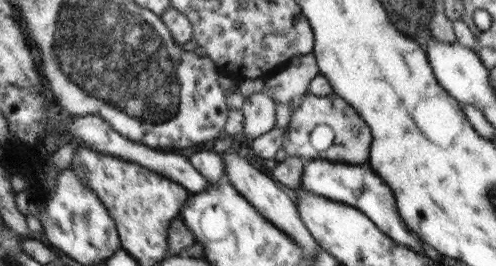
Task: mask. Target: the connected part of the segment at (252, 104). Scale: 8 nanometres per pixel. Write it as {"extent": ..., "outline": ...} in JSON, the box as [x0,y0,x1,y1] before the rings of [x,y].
{"extent":[243,91,276,141],"outline":[[[266,91],[250,94],[245,98],[243,135],[250,141],[275,127],[276,102]]]}

